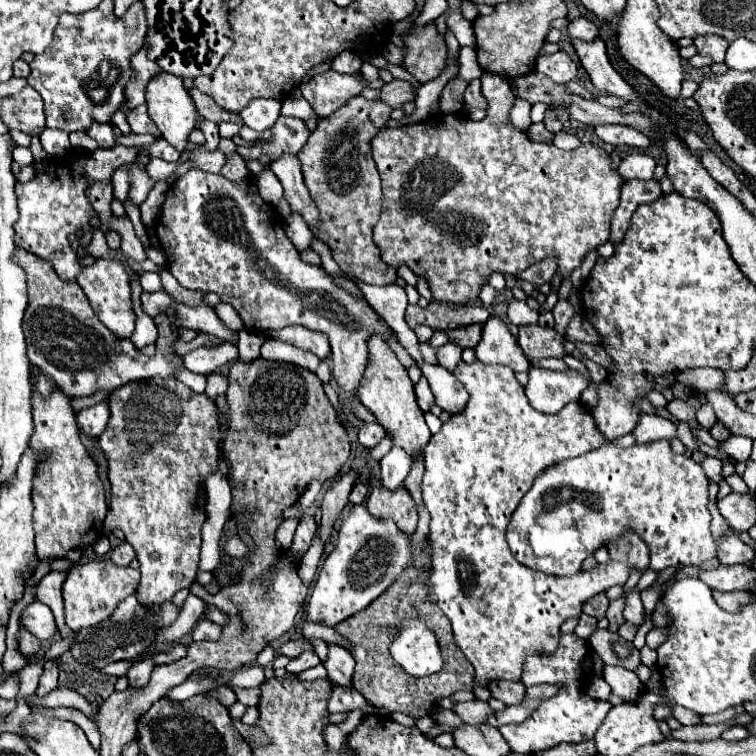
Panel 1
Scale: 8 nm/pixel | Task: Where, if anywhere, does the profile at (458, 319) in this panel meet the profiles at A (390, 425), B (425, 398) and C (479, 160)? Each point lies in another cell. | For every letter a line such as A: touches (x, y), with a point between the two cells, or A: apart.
A: apart
B: apart
C: touches (454, 304)

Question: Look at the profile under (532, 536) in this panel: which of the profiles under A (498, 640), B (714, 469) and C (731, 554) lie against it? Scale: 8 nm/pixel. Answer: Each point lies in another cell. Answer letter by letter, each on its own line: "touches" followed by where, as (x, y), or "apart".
A: touches (518, 504)
B: touches (703, 472)
C: touches (716, 548)

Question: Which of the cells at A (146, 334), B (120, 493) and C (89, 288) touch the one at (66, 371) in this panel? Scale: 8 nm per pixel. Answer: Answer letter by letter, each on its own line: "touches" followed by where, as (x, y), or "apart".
A: touches (157, 330)
B: touches (142, 379)
C: touches (97, 315)

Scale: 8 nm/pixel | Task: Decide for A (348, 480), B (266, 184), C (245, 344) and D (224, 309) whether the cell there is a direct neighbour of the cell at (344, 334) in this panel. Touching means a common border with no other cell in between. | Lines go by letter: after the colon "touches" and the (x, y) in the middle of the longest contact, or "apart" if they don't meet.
A: apart
B: touches (260, 194)
C: touches (254, 330)
D: touches (235, 310)

